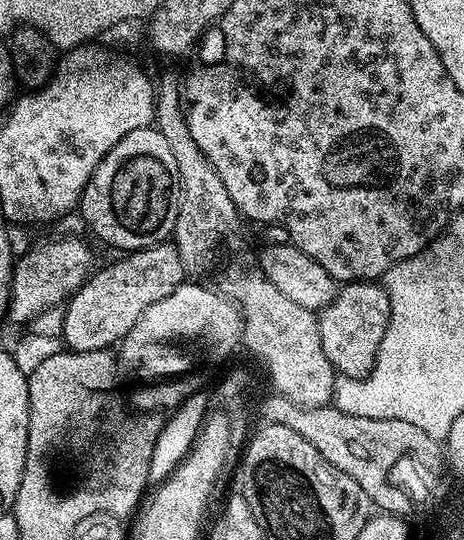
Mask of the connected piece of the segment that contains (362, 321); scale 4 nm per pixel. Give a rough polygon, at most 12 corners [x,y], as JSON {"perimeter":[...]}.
{"perimeter":[[382,282],[345,283],[318,312],[345,379],[371,374],[390,316]]}

